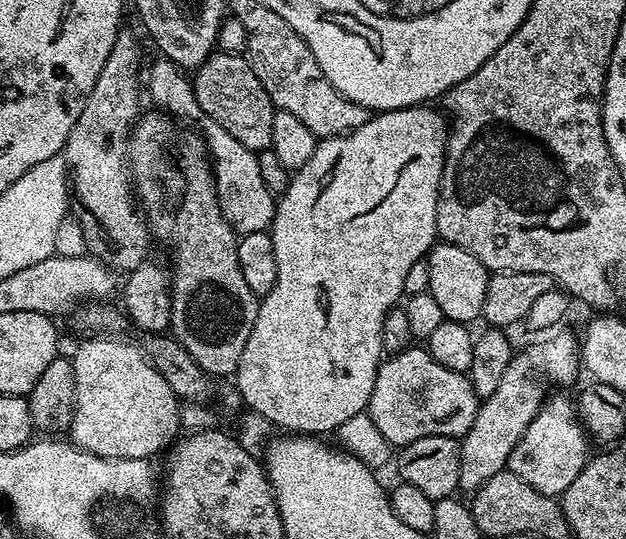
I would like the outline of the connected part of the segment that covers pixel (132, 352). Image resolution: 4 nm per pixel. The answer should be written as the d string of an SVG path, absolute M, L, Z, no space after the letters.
M100 335L95 339L97 341L84 341L76 349L76 354L71 354L70 360L73 367L73 387L75 393L72 401L72 424L70 426L70 440L73 445L79 449L85 449L87 453L93 453L99 457L117 457L118 459L152 459L155 453L163 454L177 440L178 434L181 432L180 410L181 402L176 397L174 391L170 389L169 383L159 374L143 352L139 348L132 346L128 341L118 341L122 339L113 339L108 335Z

